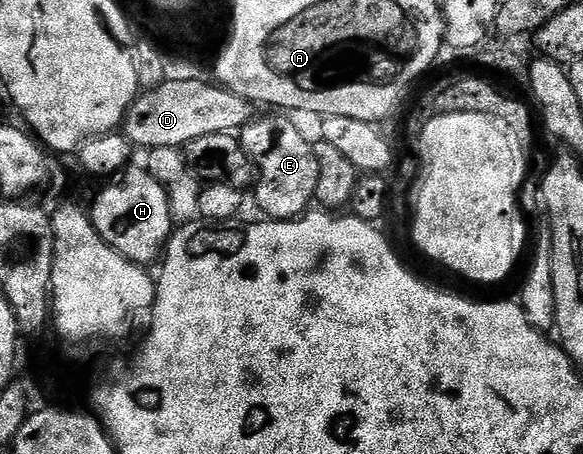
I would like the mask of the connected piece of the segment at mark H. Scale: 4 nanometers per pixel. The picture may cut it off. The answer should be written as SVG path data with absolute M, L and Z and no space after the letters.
M131 166L118 177L119 184L111 184L99 192L99 197L89 204L89 215L97 234L105 238L129 262L151 266L164 255L173 231L169 198L157 182L147 173L146 167Z

